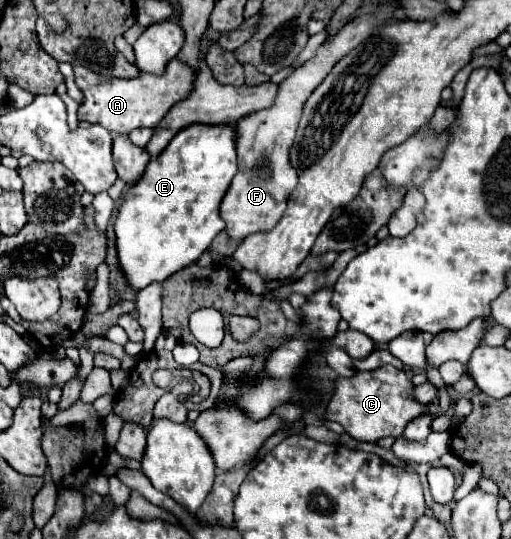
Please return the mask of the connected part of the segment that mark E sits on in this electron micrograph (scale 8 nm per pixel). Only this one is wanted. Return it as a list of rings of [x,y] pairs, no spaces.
[[[189,124],[173,136],[173,140],[157,158],[151,158],[145,176],[125,192],[115,220],[115,234],[119,264],[127,274],[129,286],[143,290],[151,282],[163,282],[171,274],[197,262],[213,238],[225,228],[225,222],[219,216],[219,206],[231,184],[231,178],[237,172],[235,146],[235,124]]]

